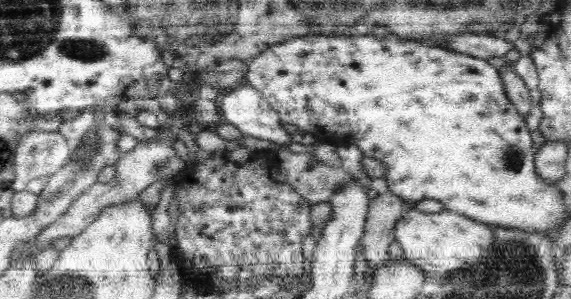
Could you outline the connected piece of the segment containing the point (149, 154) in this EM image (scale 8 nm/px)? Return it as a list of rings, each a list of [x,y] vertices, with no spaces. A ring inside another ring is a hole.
[[[159,127],[160,135],[157,140],[146,140],[138,142],[129,152],[122,154],[117,161],[117,174],[108,185],[96,183],[91,189],[84,191],[74,204],[70,205],[68,211],[58,217],[54,223],[42,229],[36,237],[32,237],[32,244],[43,251],[52,247],[52,243],[61,237],[74,237],[86,229],[97,217],[100,212],[110,205],[118,205],[125,202],[135,201],[152,183],[159,181],[162,177],[176,177],[181,170],[186,168],[185,162],[176,154],[174,143],[178,141],[176,137],[178,129],[170,127]]]

